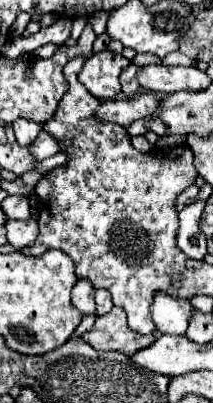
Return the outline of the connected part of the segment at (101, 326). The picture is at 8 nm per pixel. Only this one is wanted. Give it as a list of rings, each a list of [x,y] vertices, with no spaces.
[[[115,306],[111,308],[111,312],[97,316],[91,332],[85,332],[81,338],[87,344],[91,344],[95,350],[105,350],[105,352],[115,350],[131,356],[141,348],[147,348],[149,344],[153,344],[157,340],[157,334],[151,334],[151,336],[135,334],[127,326],[127,316],[123,314],[123,310]]]

